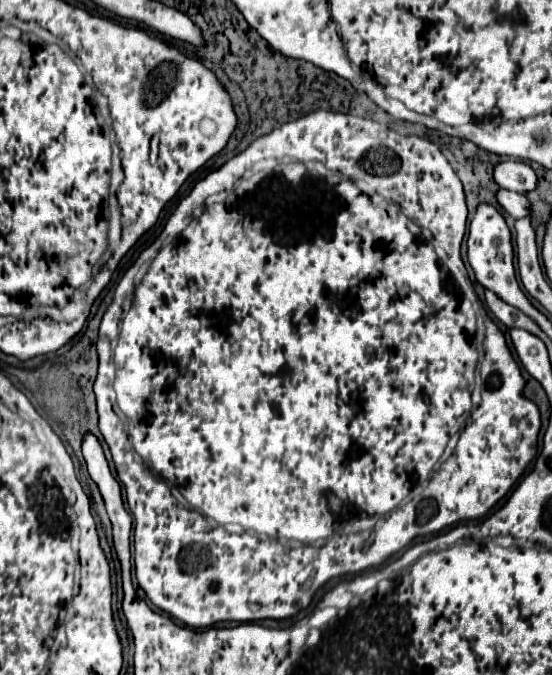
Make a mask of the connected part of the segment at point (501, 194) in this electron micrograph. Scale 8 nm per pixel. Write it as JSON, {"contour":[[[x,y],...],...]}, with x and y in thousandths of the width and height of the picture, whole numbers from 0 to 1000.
{"contour":[[[902,281],[899,296],[935,326],[960,317],[960,302],[957,302],[957,293],[949,287],[935,287],[928,281]]]}

